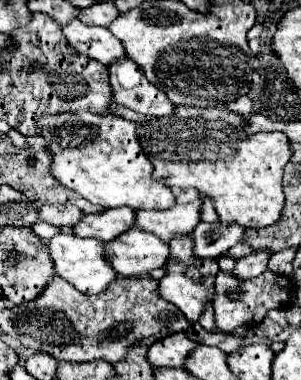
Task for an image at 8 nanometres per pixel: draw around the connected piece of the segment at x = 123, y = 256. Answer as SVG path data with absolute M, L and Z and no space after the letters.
M137 226L107 242L107 252L119 276L143 276L169 262L167 242Z

